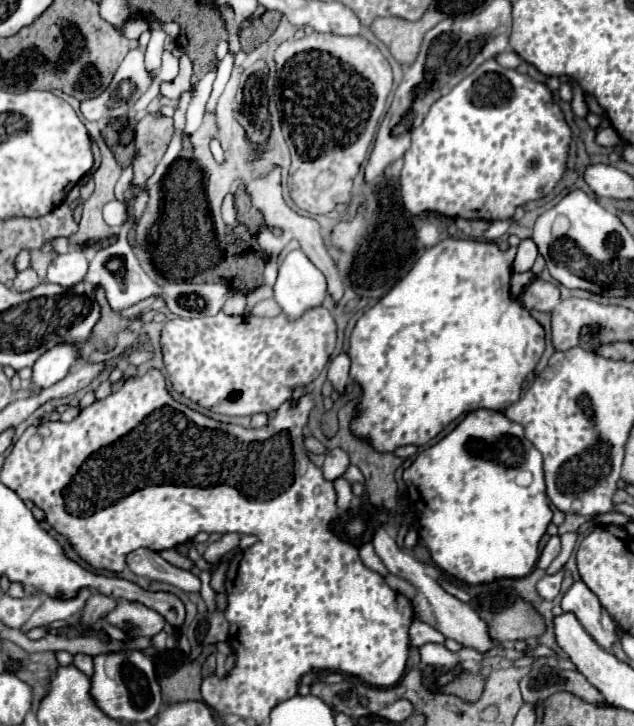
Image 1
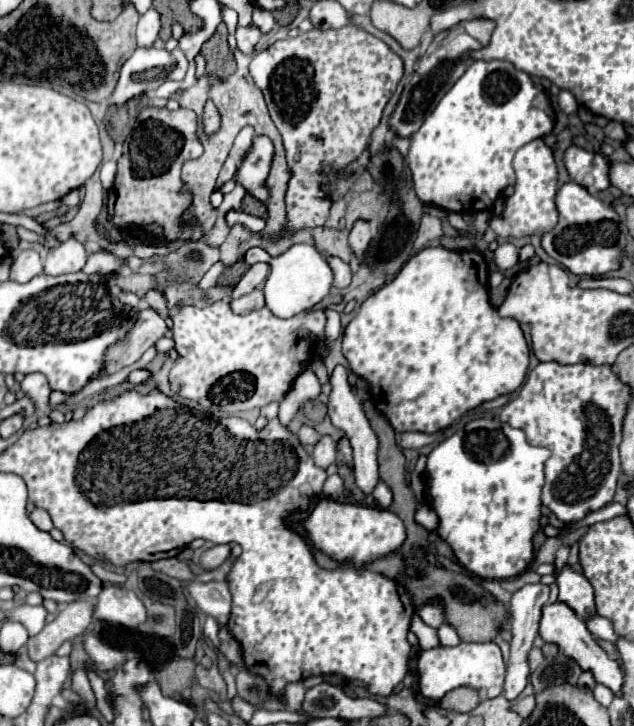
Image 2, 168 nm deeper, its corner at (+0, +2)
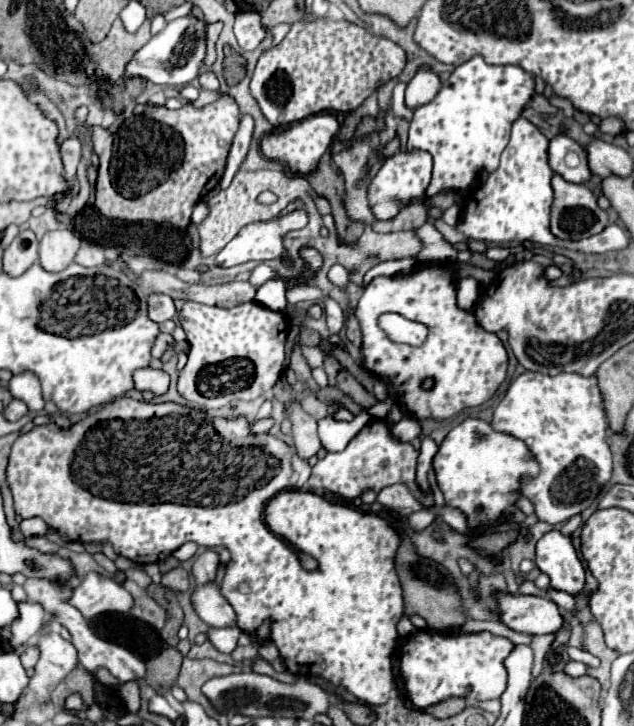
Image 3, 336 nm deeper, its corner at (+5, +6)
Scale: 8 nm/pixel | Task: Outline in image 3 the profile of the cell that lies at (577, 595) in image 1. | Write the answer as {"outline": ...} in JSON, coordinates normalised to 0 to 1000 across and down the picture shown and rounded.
{"outline":[[[866,731],[847,745],[844,778],[866,792],[869,809],[910,820],[923,809],[923,781],[904,753],[901,737]]]}

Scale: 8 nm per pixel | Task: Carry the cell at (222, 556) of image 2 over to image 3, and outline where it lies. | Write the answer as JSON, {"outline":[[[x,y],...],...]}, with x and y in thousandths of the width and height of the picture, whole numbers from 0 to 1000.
{"outline":[[[339,759],[317,762],[304,775],[308,806],[314,809],[314,806],[323,806],[323,803],[333,803],[342,792],[342,778],[345,778],[345,764]]]}

